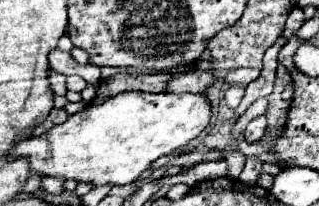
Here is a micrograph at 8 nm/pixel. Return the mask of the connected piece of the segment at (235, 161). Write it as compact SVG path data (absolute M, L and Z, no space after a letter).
M231 153L225 157L225 161L229 163L229 177L231 179L237 179L239 173L243 171L243 163L245 163L245 157L239 155L239 153Z

